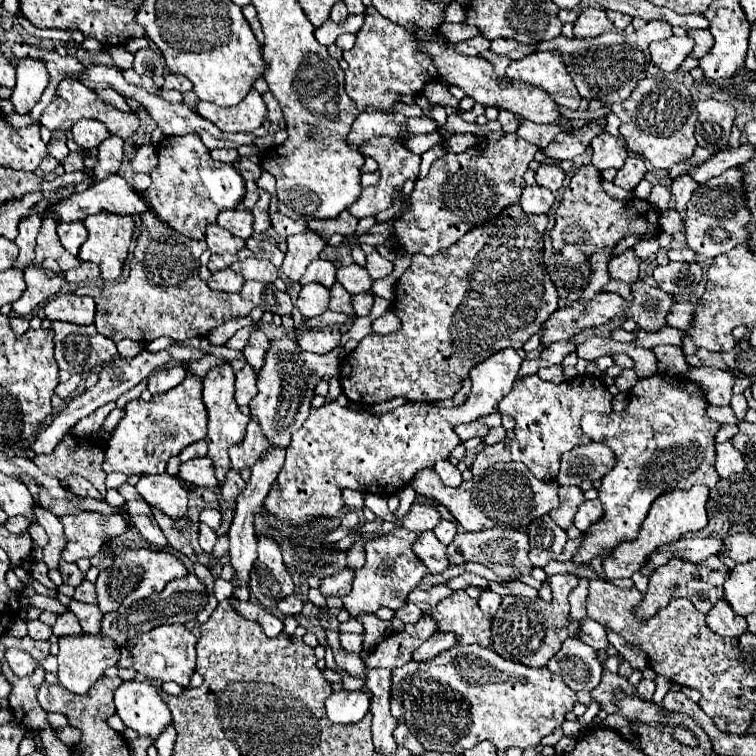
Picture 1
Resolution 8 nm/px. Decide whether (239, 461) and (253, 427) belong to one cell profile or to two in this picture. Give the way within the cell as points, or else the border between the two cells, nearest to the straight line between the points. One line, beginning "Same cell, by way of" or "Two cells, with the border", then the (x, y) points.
Same cell, by way of (249, 445)

